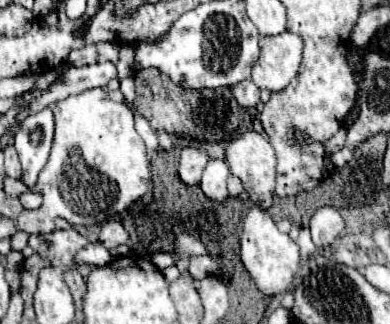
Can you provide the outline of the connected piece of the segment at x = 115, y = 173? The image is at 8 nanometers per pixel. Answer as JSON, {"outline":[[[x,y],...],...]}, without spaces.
{"outline":[[[93,88],[77,96],[59,100],[53,106],[53,112],[55,112],[55,140],[49,162],[41,170],[39,182],[35,186],[35,190],[43,194],[43,206],[33,212],[21,212],[17,218],[17,228],[27,234],[53,230],[53,220],[57,216],[65,218],[73,226],[101,224],[107,218],[127,210],[139,198],[143,198],[151,184],[151,162],[147,158],[145,144],[135,130],[135,118],[127,104],[113,102],[103,88]]]}

